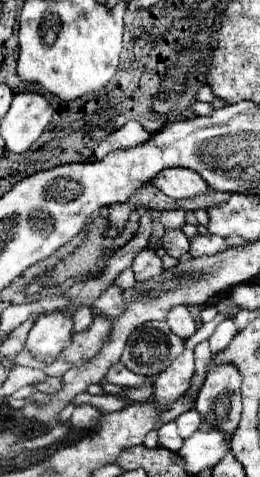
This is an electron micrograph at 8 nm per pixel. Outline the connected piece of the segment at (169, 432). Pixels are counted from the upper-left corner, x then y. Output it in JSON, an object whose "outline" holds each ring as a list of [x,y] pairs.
{"outline":[[[166,423],[158,429],[158,445],[166,447],[170,451],[178,451],[178,447],[182,447],[182,437],[176,431],[176,423]]]}

